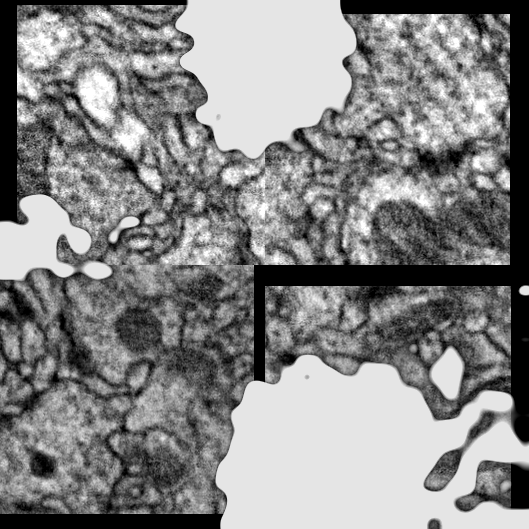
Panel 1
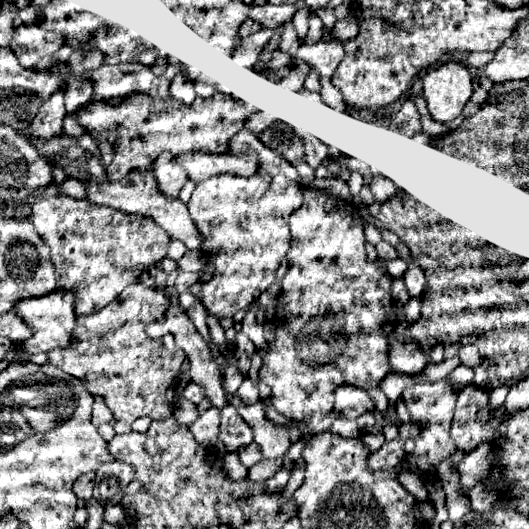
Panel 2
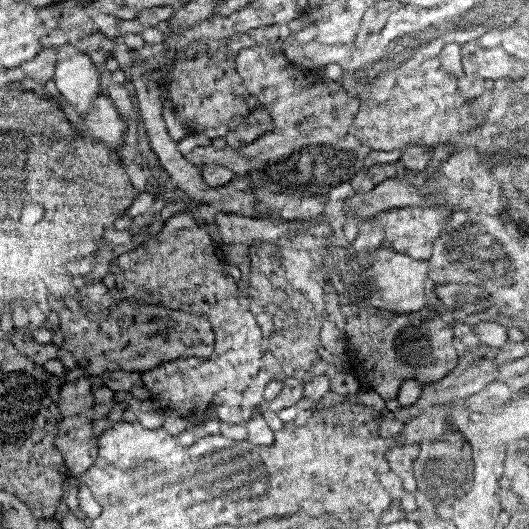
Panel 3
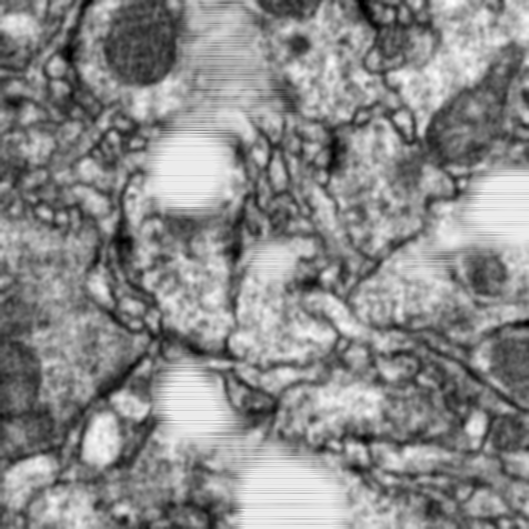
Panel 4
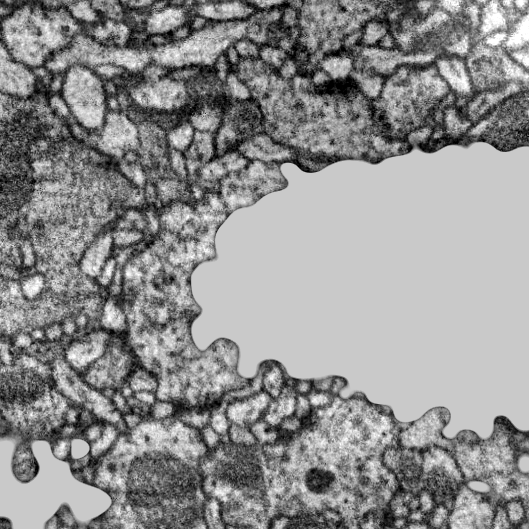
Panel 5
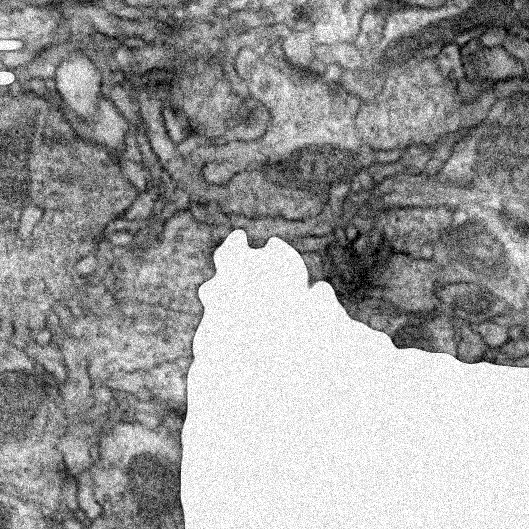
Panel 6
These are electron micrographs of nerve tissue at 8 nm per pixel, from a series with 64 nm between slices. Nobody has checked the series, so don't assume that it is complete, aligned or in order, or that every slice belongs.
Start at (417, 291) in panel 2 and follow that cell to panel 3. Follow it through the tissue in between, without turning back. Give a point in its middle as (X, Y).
(79, 269)

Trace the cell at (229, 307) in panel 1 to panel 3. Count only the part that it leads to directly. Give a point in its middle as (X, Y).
(490, 334)

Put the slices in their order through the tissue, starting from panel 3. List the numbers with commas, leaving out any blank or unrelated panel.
3, 6, 1, 5, 4, 2

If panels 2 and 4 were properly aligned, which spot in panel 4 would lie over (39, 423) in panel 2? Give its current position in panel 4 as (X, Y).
(466, 104)

